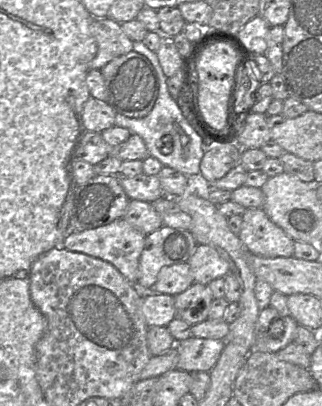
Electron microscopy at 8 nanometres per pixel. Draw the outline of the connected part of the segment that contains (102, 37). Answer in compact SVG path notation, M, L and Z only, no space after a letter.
M108 16L93 19L90 32L97 44L97 54L89 63L89 70L100 70L114 58L133 50L133 41L124 33L121 24Z

